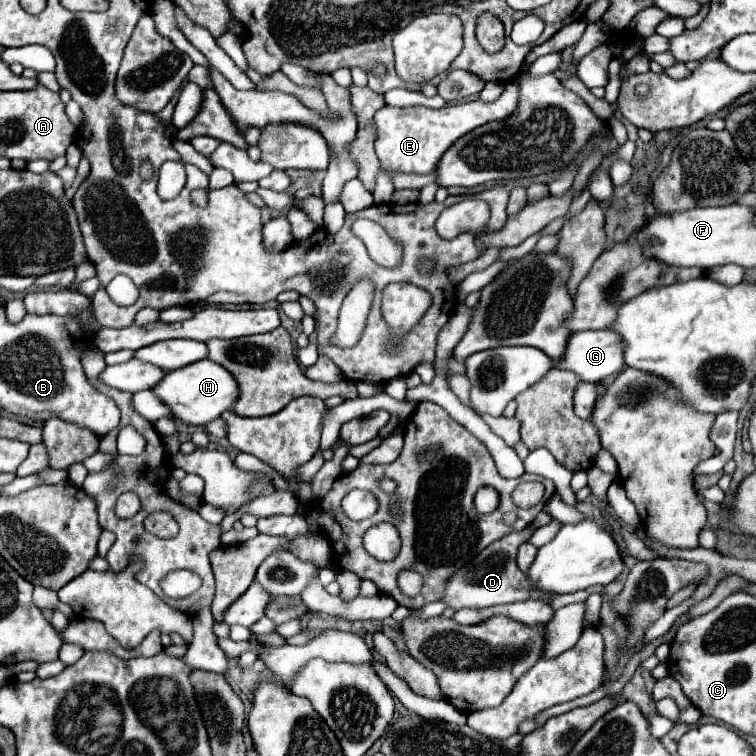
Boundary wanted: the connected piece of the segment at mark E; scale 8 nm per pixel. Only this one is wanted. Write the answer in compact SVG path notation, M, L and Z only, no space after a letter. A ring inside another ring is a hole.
M516 80L506 84L506 90L502 96L494 102L462 102L462 104L448 104L440 110L424 108L424 106L408 106L408 108L390 108L384 106L376 112L376 154L380 158L380 164L386 172L398 170L398 172L414 172L414 174L430 174L436 168L436 162L448 150L452 142L456 142L460 136L468 134L470 130L492 122L492 120L504 120L508 118L518 104L518 86Z

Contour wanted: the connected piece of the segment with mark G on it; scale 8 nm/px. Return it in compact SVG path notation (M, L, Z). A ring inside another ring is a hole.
M592 330L592 332L572 332L566 344L566 350L560 360L554 360L554 368L568 370L580 376L584 382L602 382L604 378L618 374L624 368L622 358L622 342L620 336L612 334L612 330Z

